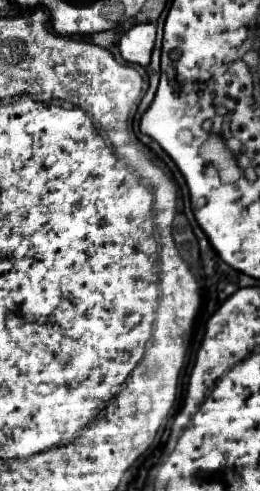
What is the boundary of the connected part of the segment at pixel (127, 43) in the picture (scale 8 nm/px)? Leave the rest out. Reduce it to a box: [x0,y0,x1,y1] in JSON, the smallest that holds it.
[120,23,156,67]

